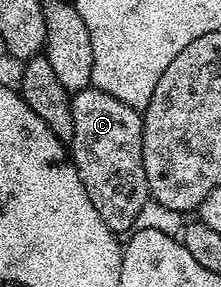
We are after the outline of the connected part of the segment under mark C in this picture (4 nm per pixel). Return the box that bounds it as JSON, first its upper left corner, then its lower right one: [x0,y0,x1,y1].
[71,86,150,234]

